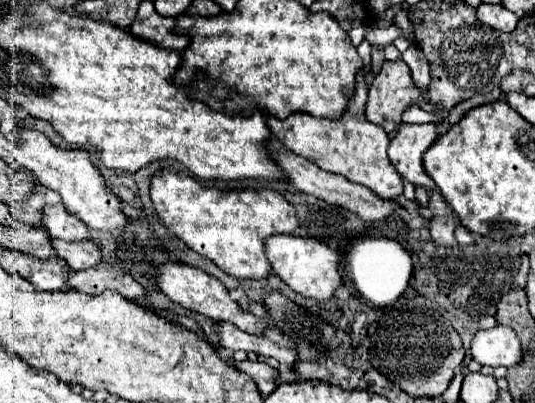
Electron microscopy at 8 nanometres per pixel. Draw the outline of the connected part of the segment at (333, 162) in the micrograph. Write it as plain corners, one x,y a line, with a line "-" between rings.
358,73
356,80
356,93
346,107
346,113
336,119
318,119
308,113
292,113
288,119
276,119
276,117
266,117
266,123
272,131
272,135
290,151
296,155
302,155
316,163
320,169
326,169
330,173
344,175
346,179
366,185
372,189
376,195
384,199
396,199
402,193
402,177
394,169
394,165
388,159
388,135
380,125
374,125
366,121
364,117
364,105
368,97
368,89
364,83
364,73

